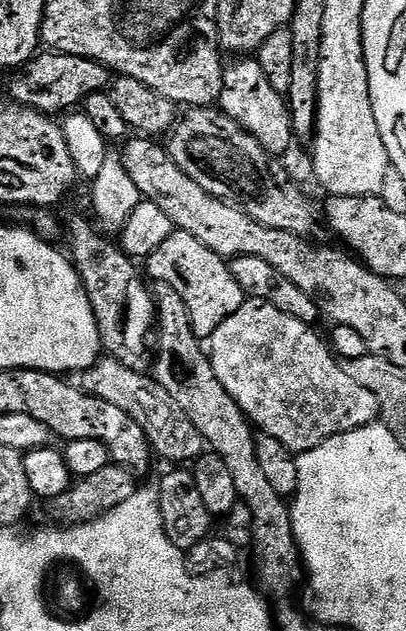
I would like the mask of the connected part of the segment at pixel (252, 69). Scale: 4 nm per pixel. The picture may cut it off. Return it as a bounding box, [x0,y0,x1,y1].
[217,57,296,157]

